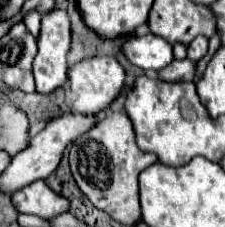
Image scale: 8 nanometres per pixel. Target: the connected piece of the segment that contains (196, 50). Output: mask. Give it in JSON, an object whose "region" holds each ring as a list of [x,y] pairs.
{"region":[[[195,37],[193,43],[187,47],[187,57],[191,61],[199,61],[207,55],[207,37]]]}

